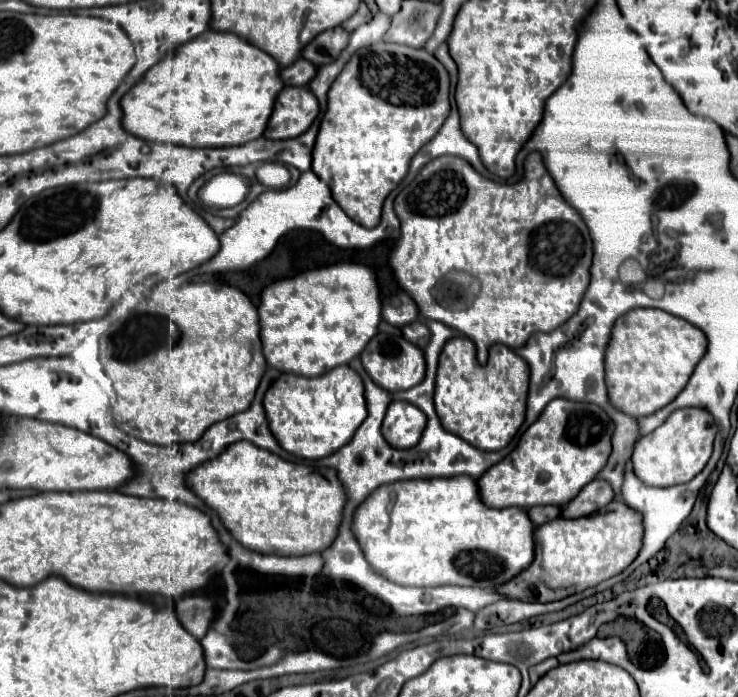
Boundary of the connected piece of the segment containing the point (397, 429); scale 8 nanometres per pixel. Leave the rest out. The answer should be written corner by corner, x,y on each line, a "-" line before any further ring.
392,402
388,406
382,434
394,448
412,448
426,428
426,414
410,402

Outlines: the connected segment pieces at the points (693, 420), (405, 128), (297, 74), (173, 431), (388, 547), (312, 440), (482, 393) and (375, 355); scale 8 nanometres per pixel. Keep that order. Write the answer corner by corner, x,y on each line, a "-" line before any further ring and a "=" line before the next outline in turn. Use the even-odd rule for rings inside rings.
702,408
676,410
668,416
668,420
662,426
658,426
654,432
642,436
636,442
632,454
634,472
648,486
676,486
690,482
708,464
714,450
716,434
718,424
714,422
714,418
710,418
708,410
=
388,42
362,48
344,66
342,74
336,78
328,92
328,110
316,138
312,170
330,186
334,200
354,222
362,224
364,228
374,228
380,222
386,196
404,180
410,168
410,160
424,146
424,142
438,134
448,114
450,76
434,54
426,52
424,48
=
298,58
294,64
282,70
282,80
286,86
306,86
316,76
316,66
306,62
306,58
=
160,282
144,302
102,334
100,360
118,394
116,426
150,444
196,442
212,424
246,410
266,372
256,306
242,290
208,282
182,286
=
434,478
434,480
410,480
390,486
380,486
358,506
354,514
354,534
364,550
370,566
388,580
402,586
468,586
492,590
510,578
516,578
534,560
534,530
536,526
528,518
524,508
488,508
478,490
474,478
=
338,366
318,378
298,378
296,374
282,374
266,392
264,408
270,430
280,446
300,458
320,460
334,454
348,444
366,420
364,382
350,366
=
456,336
448,340
440,354
434,392
434,406
442,426
480,450
506,448
526,418
528,372
526,362
508,346
494,344
490,362
480,366
476,360
476,346
470,338
=
376,334
366,350
362,352
362,364
364,370
370,374
370,378
382,386
388,392
398,392
398,390
408,390
412,386
416,386
418,382
422,382
424,374
426,374
426,360
424,360
424,352
414,346
412,342
408,342
404,336
400,334

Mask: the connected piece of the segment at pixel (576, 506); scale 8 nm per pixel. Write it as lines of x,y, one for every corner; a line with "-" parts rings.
596,478
594,482
590,482
586,486
586,490
582,490
574,502
568,502
562,516
564,518
582,518
586,514
592,514
594,510
600,510
602,506
610,504
614,498
614,490
606,480

